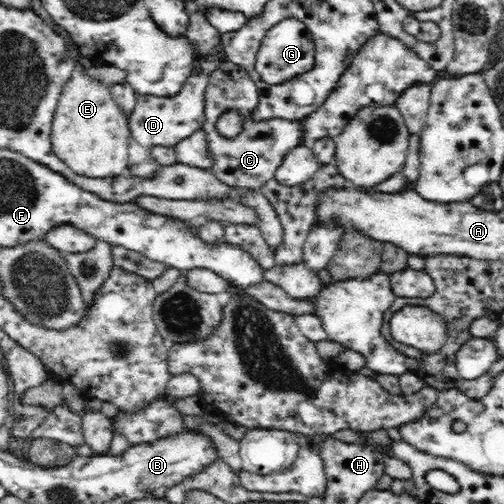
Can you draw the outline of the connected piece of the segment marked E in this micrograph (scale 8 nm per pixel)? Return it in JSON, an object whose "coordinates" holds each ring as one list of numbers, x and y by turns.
{"coordinates":[[85,59,75,61,75,69,70,80,64,84,56,104,56,110,51,124,51,150,68,168,77,175,90,178,117,177,126,173,128,168,128,140,130,129,128,114,122,112,111,93,111,86,92,78,85,68]]}

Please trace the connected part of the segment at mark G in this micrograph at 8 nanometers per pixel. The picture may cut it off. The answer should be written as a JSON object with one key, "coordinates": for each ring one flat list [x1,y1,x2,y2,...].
{"coordinates":[[294,17,288,18,267,30,257,52,255,70,260,73,264,82,272,85,298,79,306,71,312,70,315,52,313,36,307,26]]}

